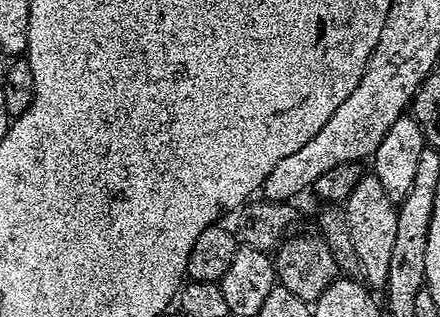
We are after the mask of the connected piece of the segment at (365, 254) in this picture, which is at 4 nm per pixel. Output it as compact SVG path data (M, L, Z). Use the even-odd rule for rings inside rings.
M365 175L358 187L354 187L350 199L343 202L342 208L346 215L346 223L350 223L350 240L358 254L363 280L373 290L383 290L388 283L390 255L398 228L397 202L392 201L390 195L386 195L386 190L383 189L382 183L378 183L375 175Z

